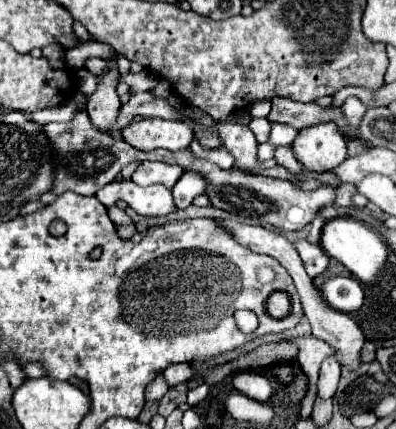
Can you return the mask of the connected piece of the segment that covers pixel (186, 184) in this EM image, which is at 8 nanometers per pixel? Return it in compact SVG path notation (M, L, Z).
M184 173L180 177L180 181L174 185L172 189L172 195L174 195L174 203L176 203L176 209L186 209L192 199L196 195L200 195L204 189L204 181L200 175L192 175L192 173Z

